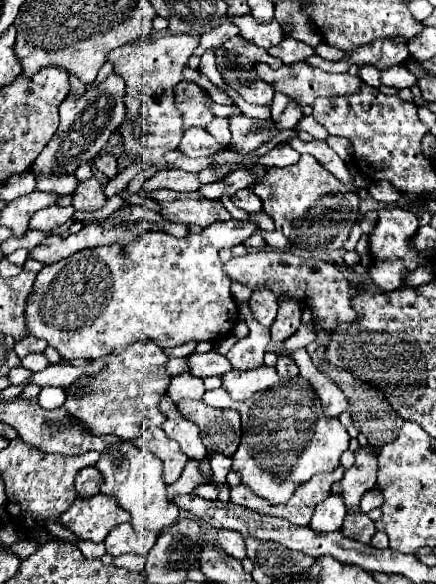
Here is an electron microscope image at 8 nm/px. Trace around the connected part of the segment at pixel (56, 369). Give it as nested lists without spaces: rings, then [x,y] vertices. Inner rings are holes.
[[[74,359],[74,361],[68,361],[68,363],[48,365],[44,371],[32,373],[30,383],[36,383],[36,385],[40,385],[40,387],[54,385],[54,387],[68,389],[68,387],[74,383],[74,379],[76,379],[80,373],[91,375],[92,373],[102,371],[102,369],[105,367],[104,363],[102,363],[100,360],[92,361],[88,364],[86,359]],[[72,365],[74,365],[74,367],[72,367]]]

